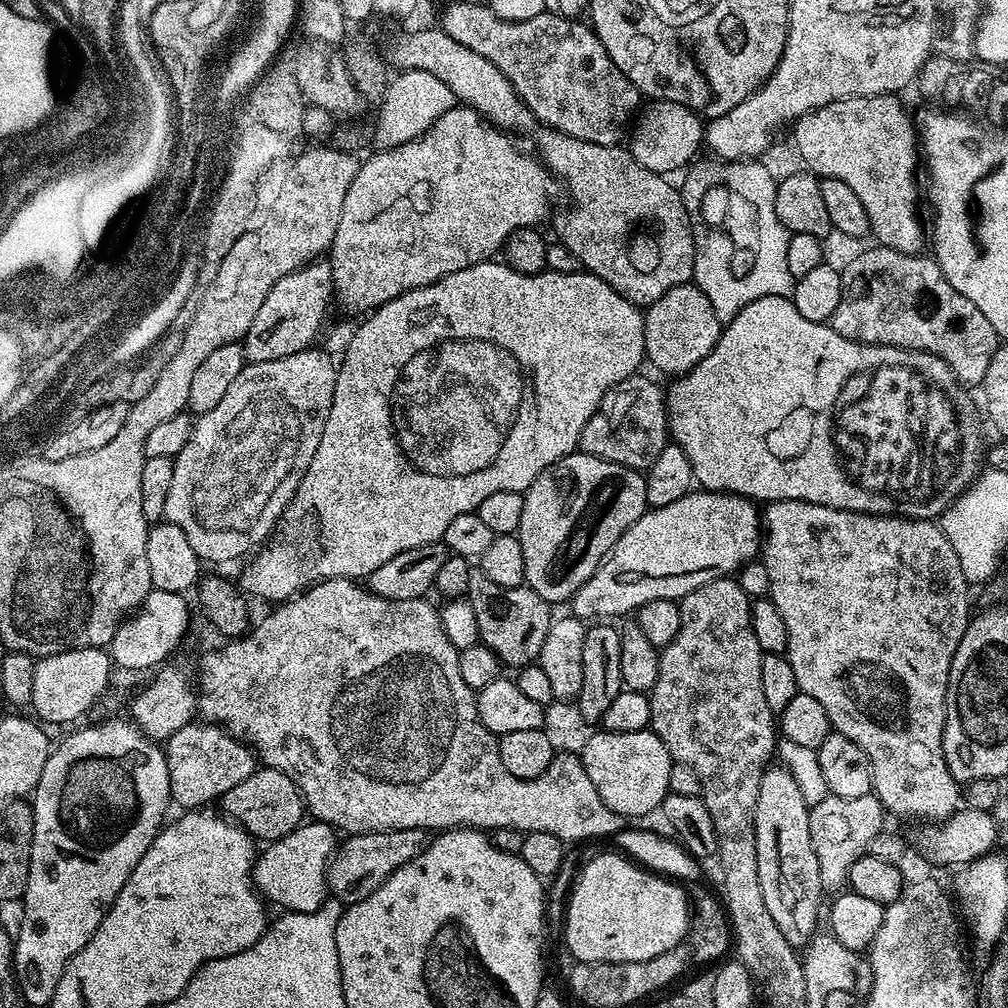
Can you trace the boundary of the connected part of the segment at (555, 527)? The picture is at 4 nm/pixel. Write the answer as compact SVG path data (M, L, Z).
M579 450L563 456L557 464L551 464L524 493L522 522L519 537L522 558L526 562L524 584L533 588L544 600L571 601L575 592L596 573L598 566L608 557L608 551L649 511L644 476L635 468L627 468L618 462L606 462Z

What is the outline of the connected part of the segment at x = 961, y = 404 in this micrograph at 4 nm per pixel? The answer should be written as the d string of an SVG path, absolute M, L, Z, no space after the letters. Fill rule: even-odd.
M767 296L766 298L758 298L754 302L746 305L740 313L727 321L726 327L721 331L718 342L714 346L714 350L710 350L710 354L706 354L706 358L702 358L702 362L698 362L698 366L694 366L689 372L684 373L675 382L669 383L666 388L666 403L668 405L668 430L671 439L678 445L682 446L682 450L686 450L686 458L690 458L690 466L696 475L695 483L701 489L710 492L729 492L735 496L744 496L753 502L771 502L773 500L805 500L811 504L821 504L822 506L830 506L838 510L850 510L851 512L868 512L872 516L905 516L908 520L927 520L930 513L928 508L935 514L943 514L962 493L972 486L973 480L980 475L982 465L986 460L986 443L984 444L984 436L980 433L980 420L975 416L976 408L978 412L978 404L968 397L969 389L965 385L959 383L954 370L942 358L938 358L929 352L919 352L913 348L895 348L894 346L886 346L885 344L859 344L853 340L842 338L842 334L834 331L831 323L810 322L810 318L802 318L802 314L798 314L798 306L794 306L794 302L786 296ZM840 408L844 408L844 425L836 424L836 419L840 416Z

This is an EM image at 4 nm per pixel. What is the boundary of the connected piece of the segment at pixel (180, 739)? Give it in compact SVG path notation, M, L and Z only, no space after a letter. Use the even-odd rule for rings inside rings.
M193 722L187 724L186 726L182 726L182 730L178 730L173 734L170 739L163 745L164 757L166 758L166 766L170 770L170 790L172 791L172 799L178 805L181 804L181 809L184 810L200 810L205 806L211 805L208 804L211 802L219 801L220 797L226 794L226 790L234 790L234 786L238 786L238 782L246 782L246 778L250 778L254 775L258 770L258 757L249 745L245 744L243 740L238 736L232 735L231 732L228 731L227 728L218 725L218 724L210 724L207 722Z

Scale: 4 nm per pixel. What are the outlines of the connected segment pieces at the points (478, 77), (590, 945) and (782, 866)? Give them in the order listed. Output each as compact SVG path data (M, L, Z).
M443 27L424 28L421 32L404 32L401 36L396 36L392 40L392 45L386 50L386 60L393 69L403 70L405 72L413 72L413 70L422 70L426 74L434 74L434 78L438 78L442 82L446 82L446 86L452 91L453 97L461 105L473 108L478 114L482 114L487 120L496 125L497 128L503 128L509 133L517 134L516 132L532 132L537 128L536 132L536 148L539 159L543 160L544 167L561 181L565 189L572 191L572 205L568 208L568 213L565 216L557 215L556 232L559 243L565 244L570 250L570 254L574 254L574 258L578 258L581 269L593 272L598 278L602 278L602 282L606 282L610 286L614 286L614 290L618 290L618 294L622 294L630 303L637 306L647 306L658 302L658 298L662 298L662 294L666 294L666 290L674 290L674 286L682 286L689 283L694 277L694 262L696 261L696 239L692 233L692 223L688 217L688 211L684 205L684 198L679 187L676 188L671 184L668 178L658 173L652 173L640 166L634 160L628 151L627 147L617 146L614 144L595 144L594 142L586 142L582 138L570 138L570 134L562 134L556 128L547 126L538 127L536 116L522 102L522 98L516 92L514 86L510 84L506 78L506 74L502 74L502 70L498 70L498 66L494 66L494 62L490 62L486 58L482 58L482 54L474 54L474 50L466 50L466 46L462 46L462 42L454 42L454 38L450 38L450 34L444 32Z
M624 854L596 856L584 868L572 897L568 900L568 921L564 940L573 961L581 964L625 964L658 958L666 950L681 947L690 927L690 896L679 883L649 871Z
M771 765L762 776L755 807L758 882L770 918L795 948L805 947L815 936L820 900L824 898L818 856L810 840L808 810L792 774L781 765Z

